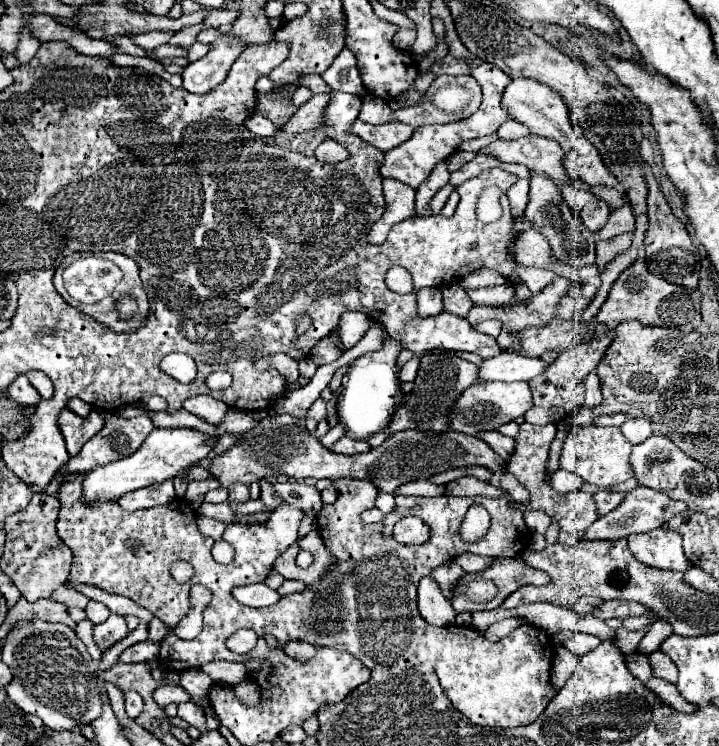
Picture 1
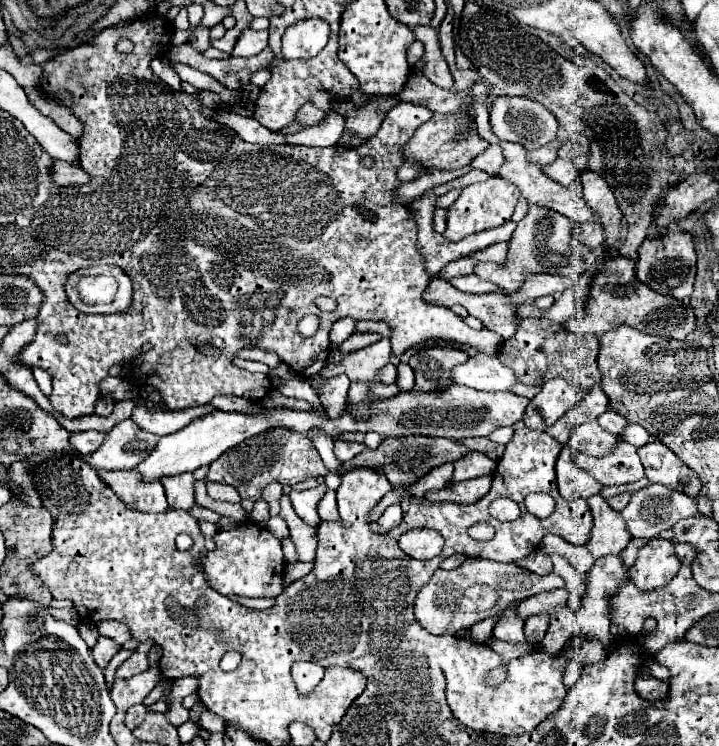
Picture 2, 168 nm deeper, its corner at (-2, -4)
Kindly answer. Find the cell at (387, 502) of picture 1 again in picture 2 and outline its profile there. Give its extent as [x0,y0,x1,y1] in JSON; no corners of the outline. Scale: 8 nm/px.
[378,504,402,532]

